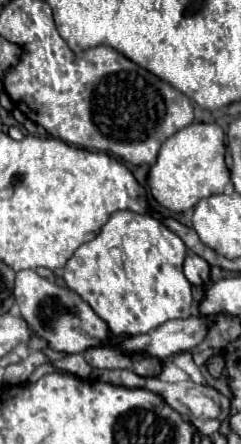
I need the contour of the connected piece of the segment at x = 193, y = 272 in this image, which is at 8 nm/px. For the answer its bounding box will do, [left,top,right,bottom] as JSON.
[183,253,209,285]

